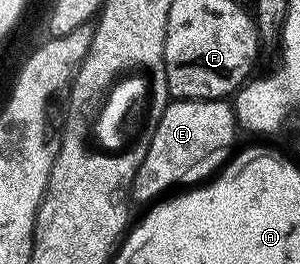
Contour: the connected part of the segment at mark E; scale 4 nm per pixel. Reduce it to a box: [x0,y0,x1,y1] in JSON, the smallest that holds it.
[132,98,239,203]

